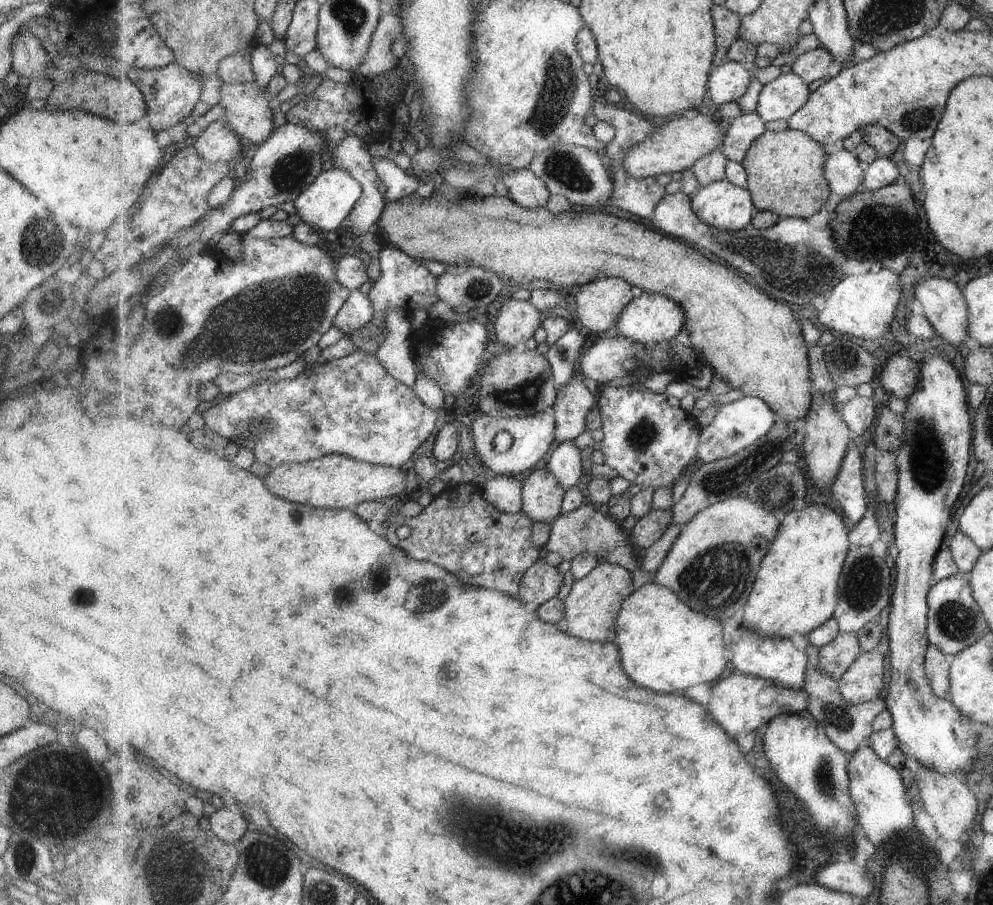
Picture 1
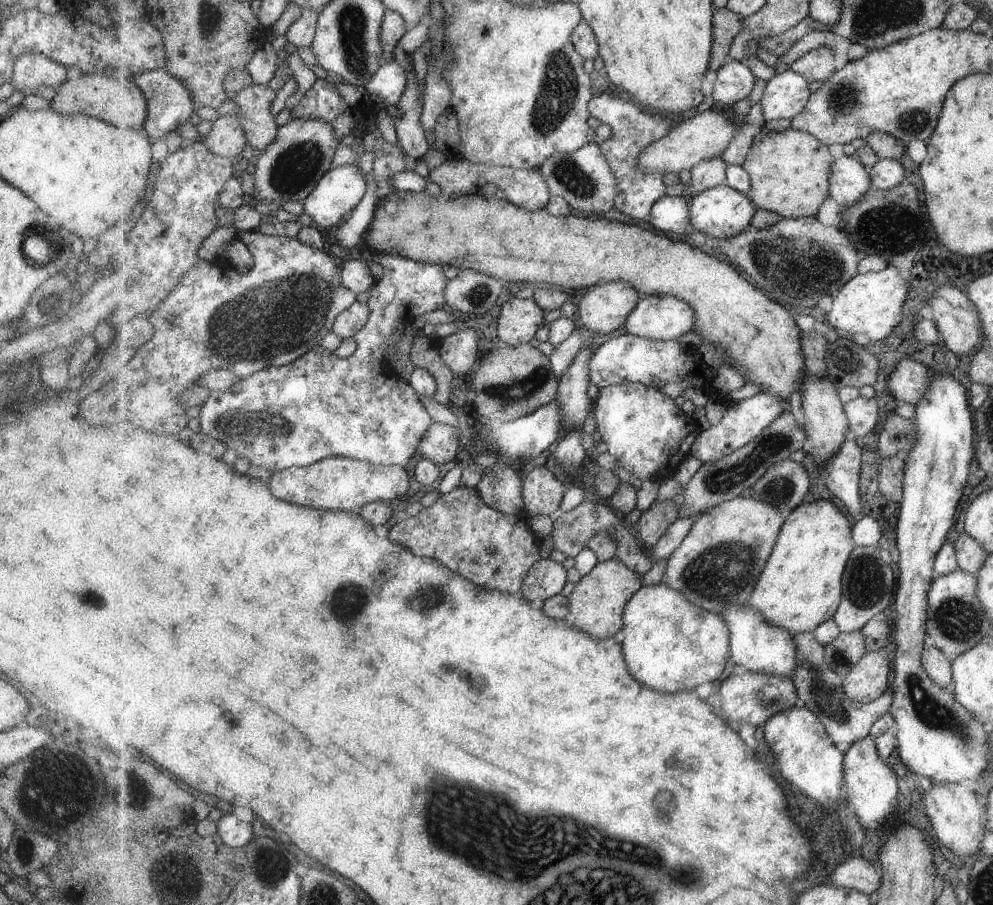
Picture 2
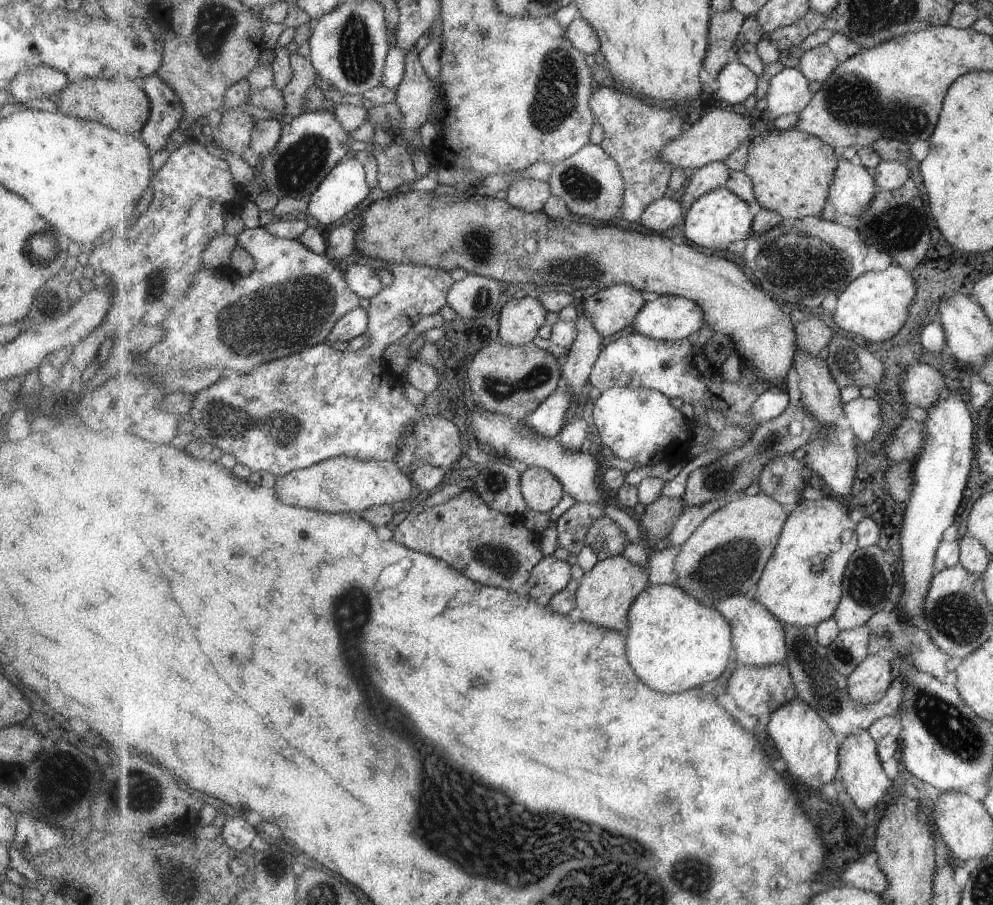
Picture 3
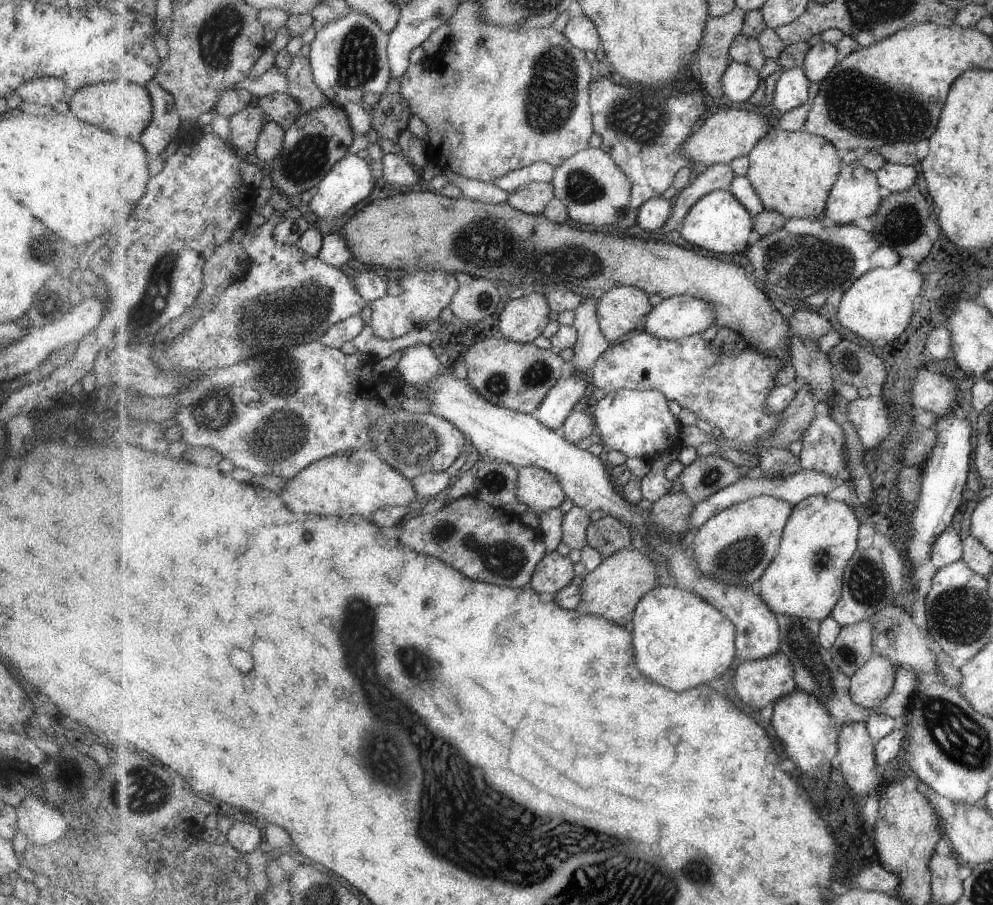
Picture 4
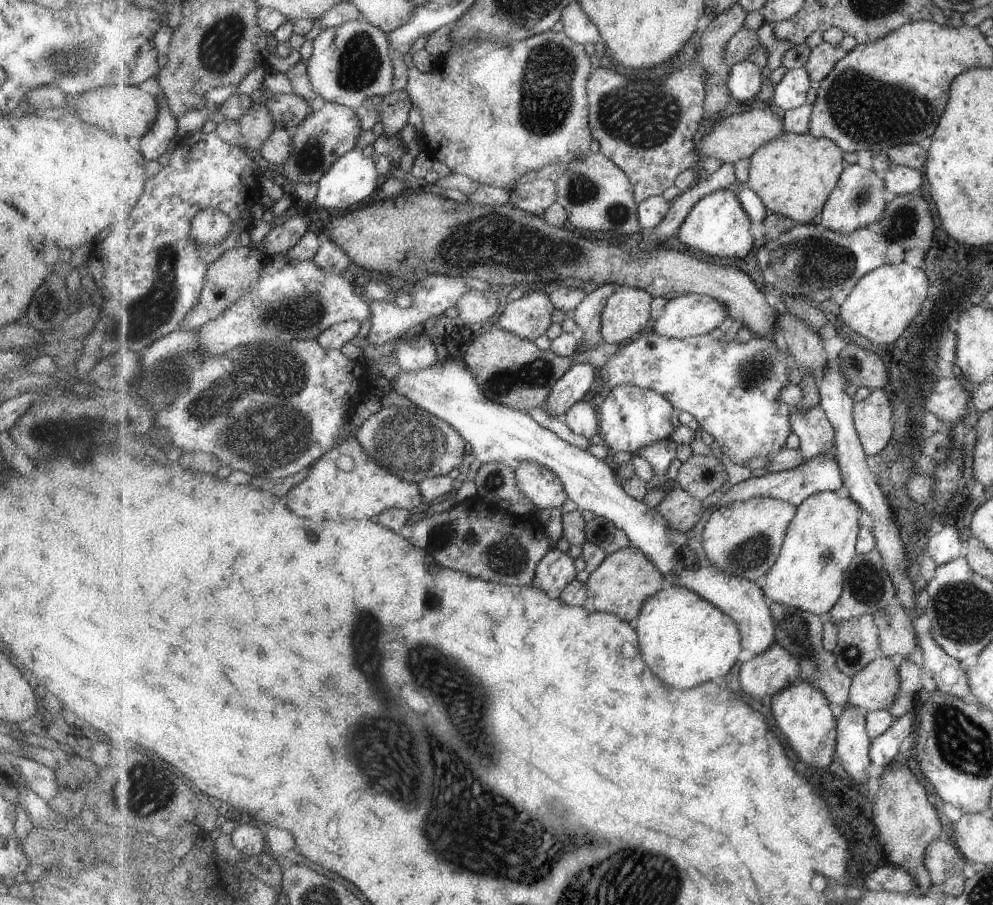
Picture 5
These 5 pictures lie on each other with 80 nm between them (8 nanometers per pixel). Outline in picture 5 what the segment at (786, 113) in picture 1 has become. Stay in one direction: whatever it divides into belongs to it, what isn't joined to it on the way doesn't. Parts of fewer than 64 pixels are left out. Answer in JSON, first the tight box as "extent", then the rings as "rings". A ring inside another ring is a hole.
{"extent":[768,66,816,113],"rings":[[[805,66],[791,69],[776,85],[775,93],[768,104],[779,106],[783,113],[796,109],[806,104],[807,94],[814,86],[816,85]]]}

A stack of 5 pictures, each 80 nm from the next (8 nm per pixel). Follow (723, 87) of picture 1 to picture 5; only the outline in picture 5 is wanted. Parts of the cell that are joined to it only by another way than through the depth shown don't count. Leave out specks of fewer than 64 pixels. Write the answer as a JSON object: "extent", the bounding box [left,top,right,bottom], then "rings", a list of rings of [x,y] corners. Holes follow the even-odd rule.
{"extent":[729,61,763,102],"rings":[[[751,61],[734,64],[730,68],[729,90],[735,100],[745,102],[759,94],[763,84],[761,67]]]}

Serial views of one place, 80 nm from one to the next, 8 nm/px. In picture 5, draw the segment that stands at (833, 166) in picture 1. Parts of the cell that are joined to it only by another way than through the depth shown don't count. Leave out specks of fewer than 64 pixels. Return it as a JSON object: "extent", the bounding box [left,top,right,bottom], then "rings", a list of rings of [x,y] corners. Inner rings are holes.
{"extent":[818,164,888,235],"rings":[[[855,164],[848,166],[840,176],[838,187],[826,202],[818,222],[829,230],[850,235],[873,222],[880,222],[886,215],[888,202],[885,200],[887,191],[884,177],[880,177],[873,168],[865,169]]]}

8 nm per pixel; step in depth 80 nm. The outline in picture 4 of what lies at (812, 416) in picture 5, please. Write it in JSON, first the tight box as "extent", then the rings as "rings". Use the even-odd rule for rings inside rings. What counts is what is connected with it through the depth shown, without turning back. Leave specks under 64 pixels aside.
{"extent":[800,414,846,478],"rings":[[[829,414],[816,416],[809,429],[802,436],[804,444],[800,459],[805,469],[817,469],[834,477],[846,478],[846,436],[842,426],[835,422]]]}

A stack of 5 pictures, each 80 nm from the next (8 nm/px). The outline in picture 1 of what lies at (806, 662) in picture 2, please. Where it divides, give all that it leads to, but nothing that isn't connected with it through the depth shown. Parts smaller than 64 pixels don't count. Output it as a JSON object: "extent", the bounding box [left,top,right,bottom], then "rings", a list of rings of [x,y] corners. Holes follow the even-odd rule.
{"extent":[803,640,888,757],"rings":[[[808,640],[805,652],[808,654],[809,662],[803,690],[809,696],[808,710],[823,724],[830,739],[851,757],[859,748],[869,744],[870,736],[876,731],[874,720],[888,708],[886,698],[878,698],[859,705],[849,704],[840,690],[840,679],[820,669],[820,648]]]}

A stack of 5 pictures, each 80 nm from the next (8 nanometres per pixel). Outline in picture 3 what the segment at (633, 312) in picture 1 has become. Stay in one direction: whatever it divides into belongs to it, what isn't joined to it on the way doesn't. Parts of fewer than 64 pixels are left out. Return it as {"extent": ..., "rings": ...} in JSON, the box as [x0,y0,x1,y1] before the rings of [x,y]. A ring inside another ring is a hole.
{"extent":[635,295,706,341],"rings":[[[660,295],[638,314],[635,332],[662,341],[678,341],[693,336],[706,324],[704,308],[687,297]]]}

